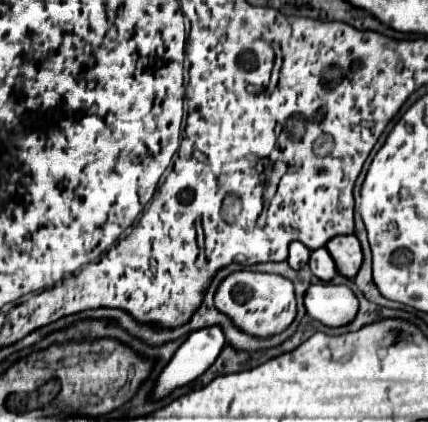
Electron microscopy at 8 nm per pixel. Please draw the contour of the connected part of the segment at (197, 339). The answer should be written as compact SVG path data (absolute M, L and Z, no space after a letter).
M209 326L195 330L175 352L171 362L161 372L153 398L163 398L179 386L199 378L219 356L225 346L225 334L221 326Z

